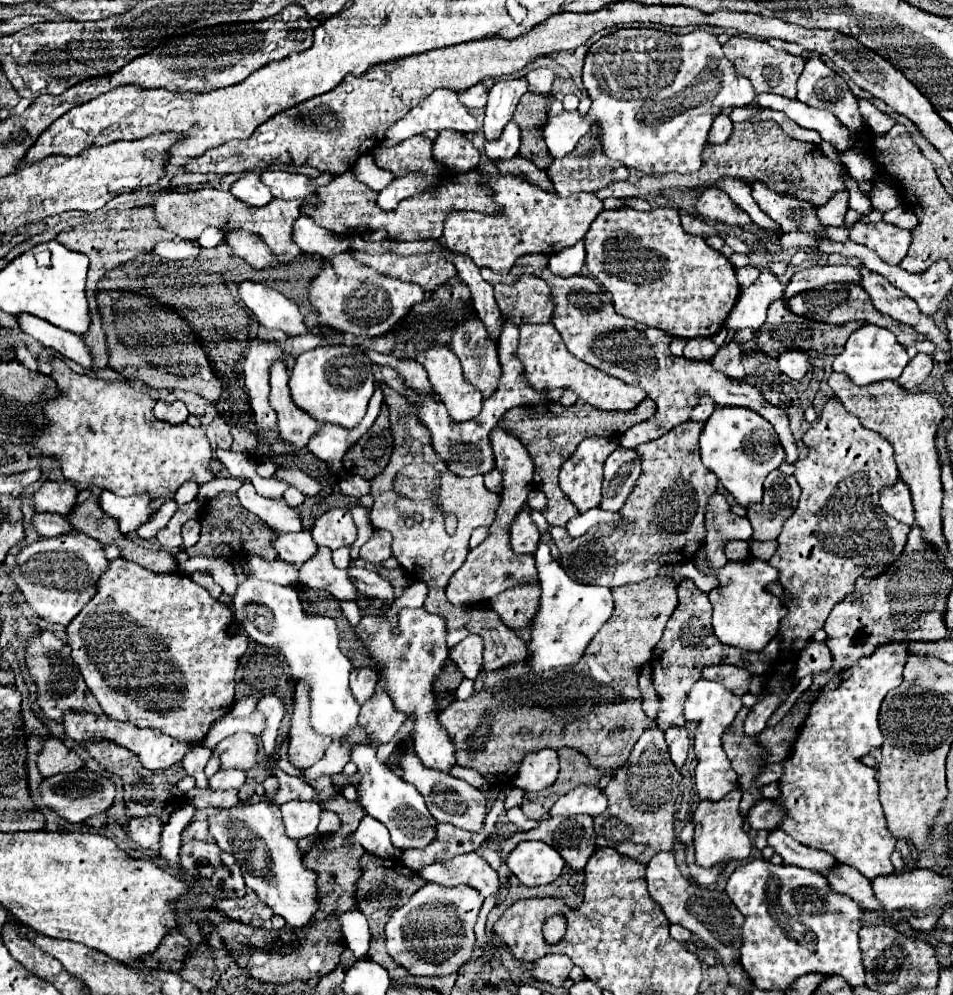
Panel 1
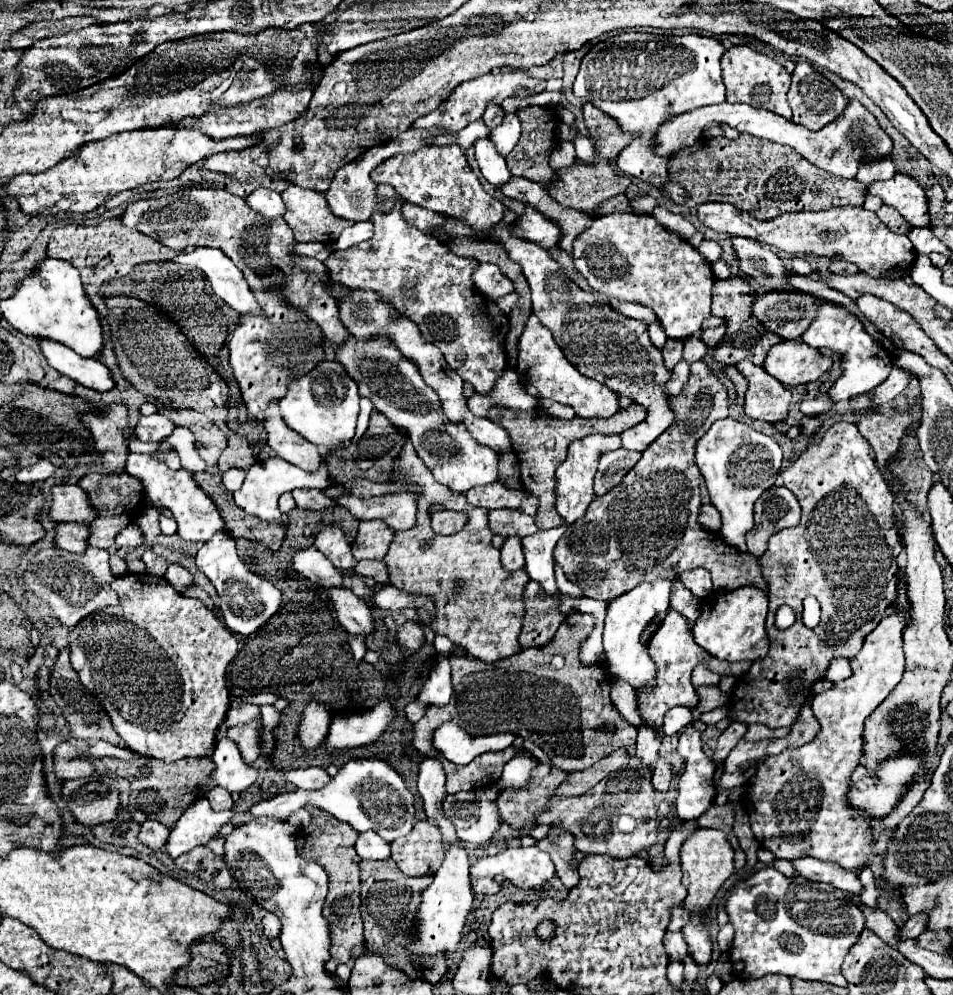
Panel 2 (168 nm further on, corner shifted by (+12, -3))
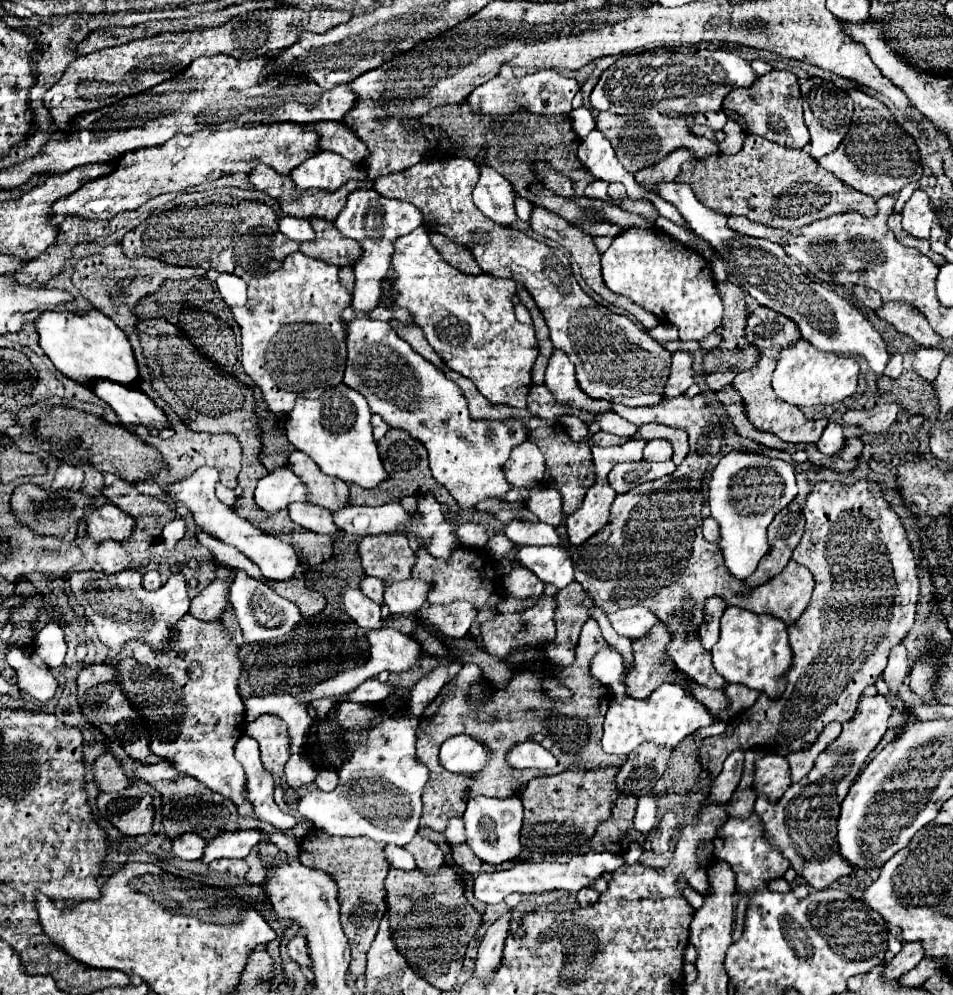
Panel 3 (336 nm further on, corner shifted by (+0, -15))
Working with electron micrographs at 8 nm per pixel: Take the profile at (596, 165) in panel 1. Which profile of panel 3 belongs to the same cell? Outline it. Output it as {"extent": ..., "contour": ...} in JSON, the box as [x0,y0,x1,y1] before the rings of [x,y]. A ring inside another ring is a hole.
{"extent":[597,112,719,172],"contour":[[[599,112],[597,130],[603,132],[605,138],[609,138],[613,142],[613,150],[615,150],[619,162],[629,172],[637,172],[639,168],[659,162],[663,156],[667,156],[667,152],[673,152],[675,148],[691,148],[697,154],[697,158],[707,158],[707,156],[719,152],[715,142],[695,136],[687,128],[687,122],[683,116],[667,116],[667,114],[659,114],[659,112],[617,116],[617,114],[609,114],[609,112]]]}

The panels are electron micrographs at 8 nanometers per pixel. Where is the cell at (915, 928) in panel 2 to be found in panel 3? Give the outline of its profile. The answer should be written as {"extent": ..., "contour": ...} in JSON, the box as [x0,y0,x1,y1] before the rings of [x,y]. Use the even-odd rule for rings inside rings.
{"extent":[885,942,923,978],"contour":[[[909,942],[903,944],[901,952],[887,964],[885,968],[885,978],[897,978],[903,976],[905,972],[909,972],[911,968],[915,968],[921,960],[923,960],[923,944],[919,942]]]}

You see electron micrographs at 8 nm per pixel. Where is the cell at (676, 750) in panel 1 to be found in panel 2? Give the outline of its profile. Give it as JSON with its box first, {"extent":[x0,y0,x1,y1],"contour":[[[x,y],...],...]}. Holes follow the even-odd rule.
{"extent":[651,758,671,792],"contour":[[[659,758],[655,768],[653,768],[651,784],[653,784],[653,788],[657,792],[667,792],[669,790],[669,782],[671,782],[671,766],[663,758]]]}

